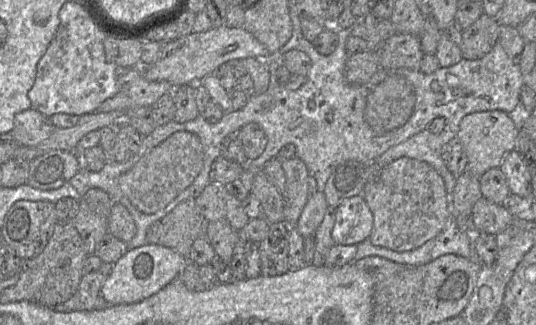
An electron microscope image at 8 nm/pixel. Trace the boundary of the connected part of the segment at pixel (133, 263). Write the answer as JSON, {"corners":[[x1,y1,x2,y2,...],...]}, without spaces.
{"corners":[[146,243,129,249,115,264,106,278,100,295,109,305,134,304,140,302,168,285,180,276,187,264,187,258,180,253,156,244]]}

